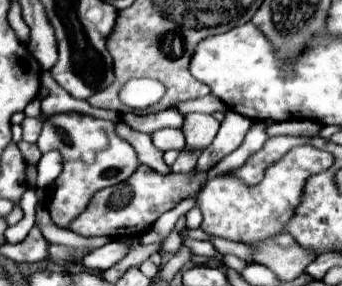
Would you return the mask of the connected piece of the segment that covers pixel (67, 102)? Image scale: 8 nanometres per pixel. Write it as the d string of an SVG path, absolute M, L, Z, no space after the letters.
M49 71L42 73L41 84L51 91L49 97L43 99L43 115L53 115L55 111L79 111L79 113L89 113L93 117L101 117L101 119L109 119L109 121L119 121L121 119L119 113L95 109L87 101L77 101L75 97L67 95L67 91L61 91L61 87L55 83Z

